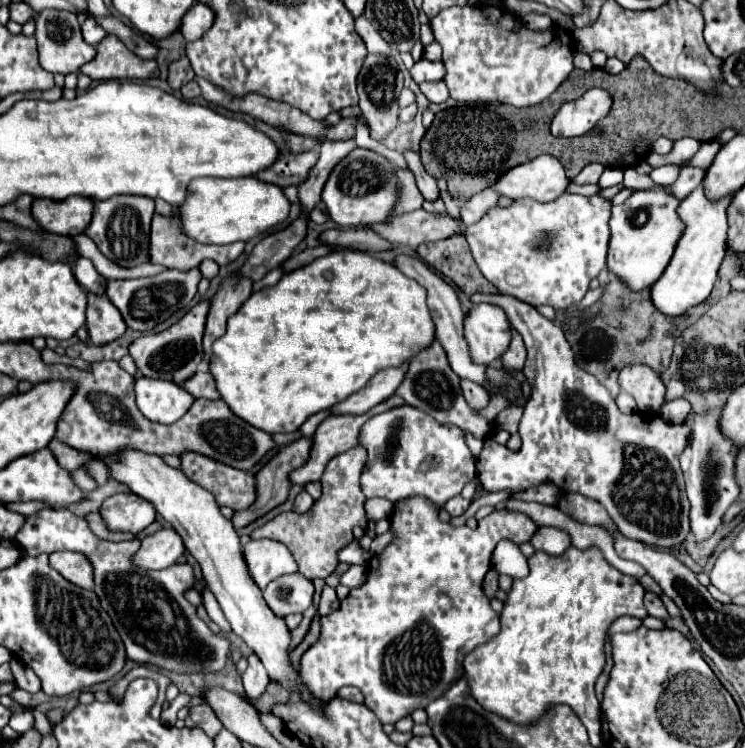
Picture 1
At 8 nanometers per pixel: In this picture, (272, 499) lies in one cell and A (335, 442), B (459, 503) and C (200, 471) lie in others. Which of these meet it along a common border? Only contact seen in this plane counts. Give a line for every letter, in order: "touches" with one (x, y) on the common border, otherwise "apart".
A: touches (303, 463)
B: apart
C: touches (255, 496)

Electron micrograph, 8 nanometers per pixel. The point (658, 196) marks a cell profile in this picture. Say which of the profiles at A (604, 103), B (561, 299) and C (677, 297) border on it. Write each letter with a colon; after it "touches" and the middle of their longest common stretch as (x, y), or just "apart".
A: apart
B: touches (609, 237)
C: touches (675, 244)

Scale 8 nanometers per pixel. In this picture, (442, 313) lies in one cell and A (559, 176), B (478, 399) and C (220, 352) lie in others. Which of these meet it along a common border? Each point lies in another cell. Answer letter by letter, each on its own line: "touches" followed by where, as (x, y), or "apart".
A: apart
B: touches (474, 381)
C: touches (426, 295)

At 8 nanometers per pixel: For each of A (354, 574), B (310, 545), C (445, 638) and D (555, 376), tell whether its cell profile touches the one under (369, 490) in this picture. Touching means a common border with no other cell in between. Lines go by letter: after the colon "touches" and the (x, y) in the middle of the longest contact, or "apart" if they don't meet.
A: apart
B: touches (361, 471)
C: touches (419, 495)
D: touches (475, 467)

